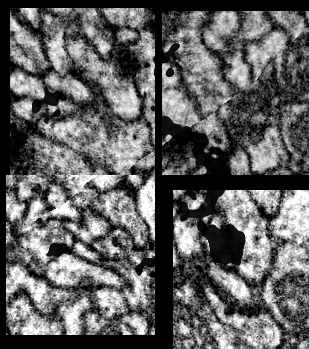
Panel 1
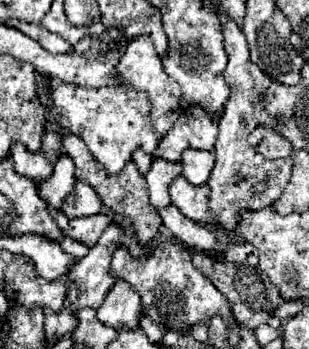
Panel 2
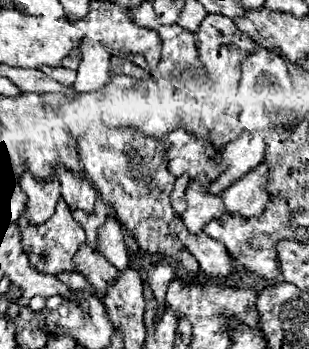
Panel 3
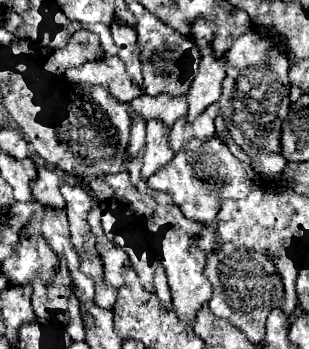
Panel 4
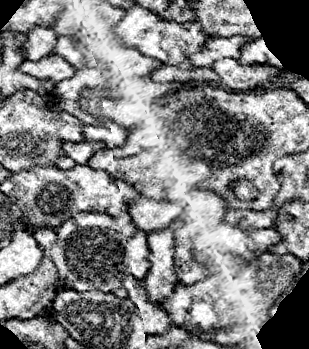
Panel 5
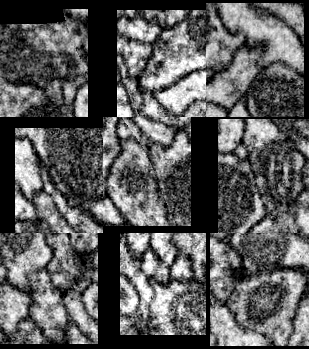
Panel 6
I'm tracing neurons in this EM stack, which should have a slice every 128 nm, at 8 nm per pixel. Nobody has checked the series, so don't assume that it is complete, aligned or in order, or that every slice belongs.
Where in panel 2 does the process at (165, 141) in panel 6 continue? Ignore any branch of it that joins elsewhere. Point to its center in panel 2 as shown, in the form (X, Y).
(163, 173)

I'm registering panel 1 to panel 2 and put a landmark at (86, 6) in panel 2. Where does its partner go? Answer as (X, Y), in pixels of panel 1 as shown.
(55, 49)

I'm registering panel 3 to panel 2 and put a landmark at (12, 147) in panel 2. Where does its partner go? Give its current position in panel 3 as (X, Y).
(62, 195)

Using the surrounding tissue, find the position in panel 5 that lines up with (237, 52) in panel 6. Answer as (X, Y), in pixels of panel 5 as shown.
(182, 339)

